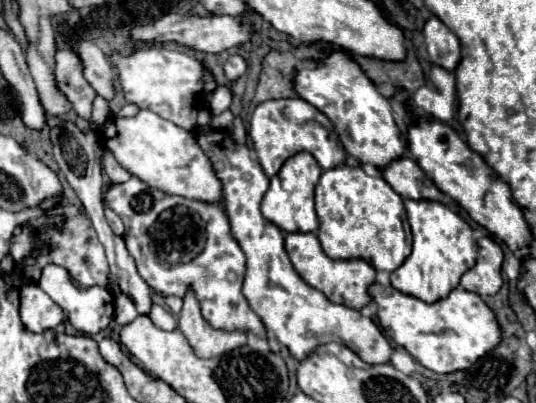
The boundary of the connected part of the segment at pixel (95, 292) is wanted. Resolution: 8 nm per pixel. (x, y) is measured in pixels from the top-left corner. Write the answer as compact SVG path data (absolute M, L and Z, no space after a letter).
M48 265L44 267L44 273L38 281L38 287L54 301L62 307L62 311L66 313L70 325L80 333L80 335L98 335L100 331L104 331L110 321L114 319L114 295L112 291L108 291L106 287L76 287L72 277L68 275L66 269L60 269L58 265Z

